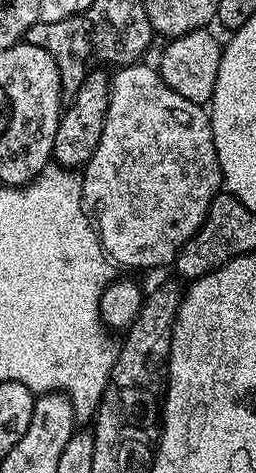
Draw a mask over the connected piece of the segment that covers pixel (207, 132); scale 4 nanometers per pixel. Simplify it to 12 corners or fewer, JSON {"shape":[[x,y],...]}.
{"shape":[[157,67],[110,82],[82,202],[162,268],[223,187],[209,111]]}

